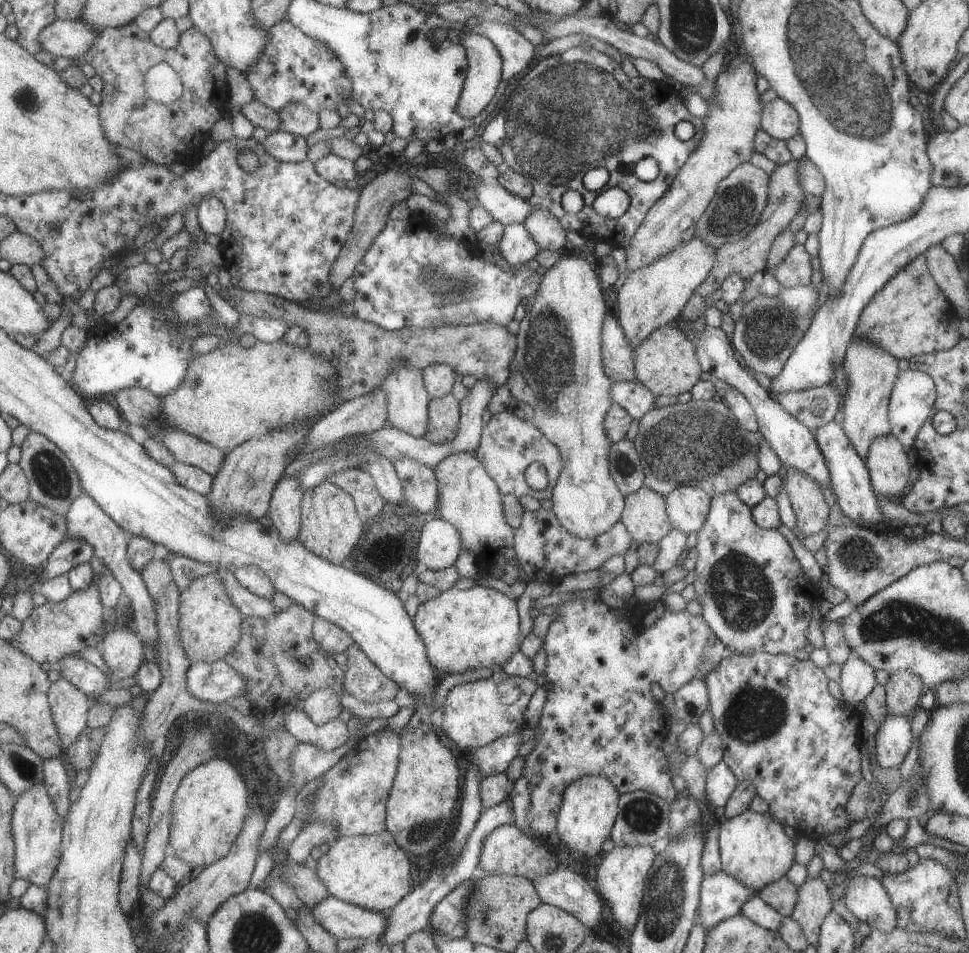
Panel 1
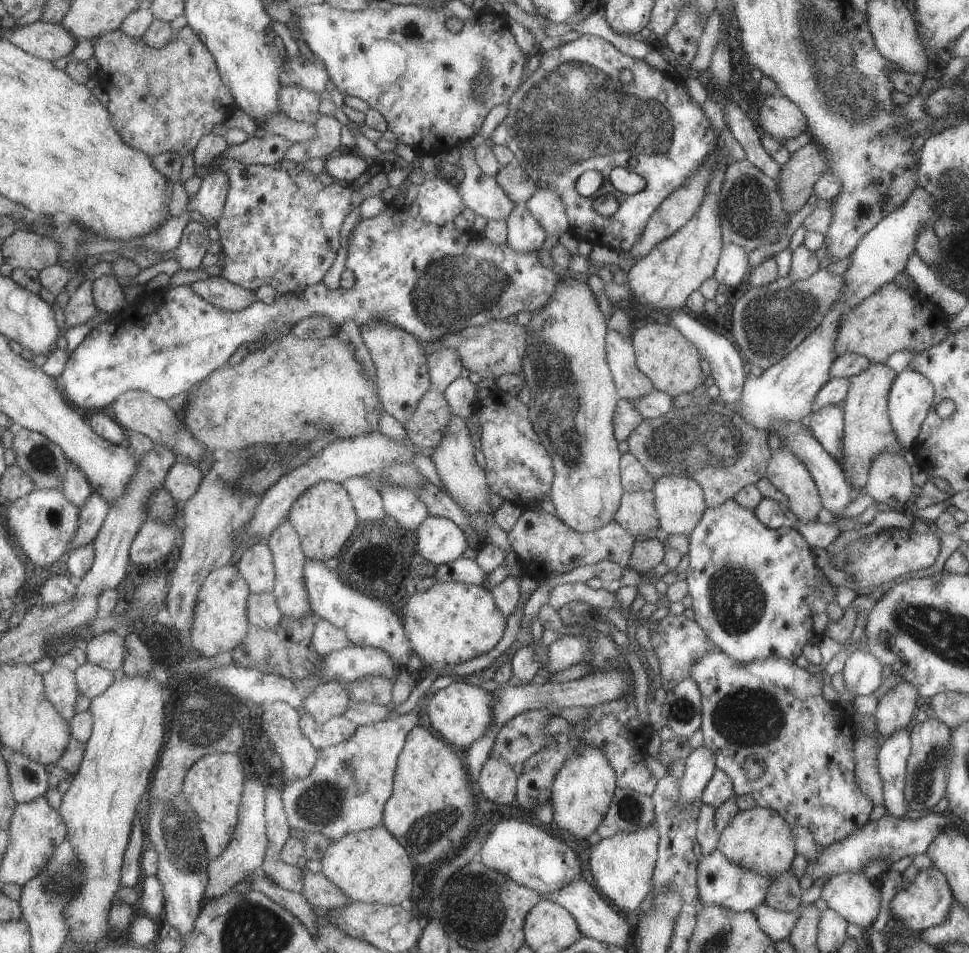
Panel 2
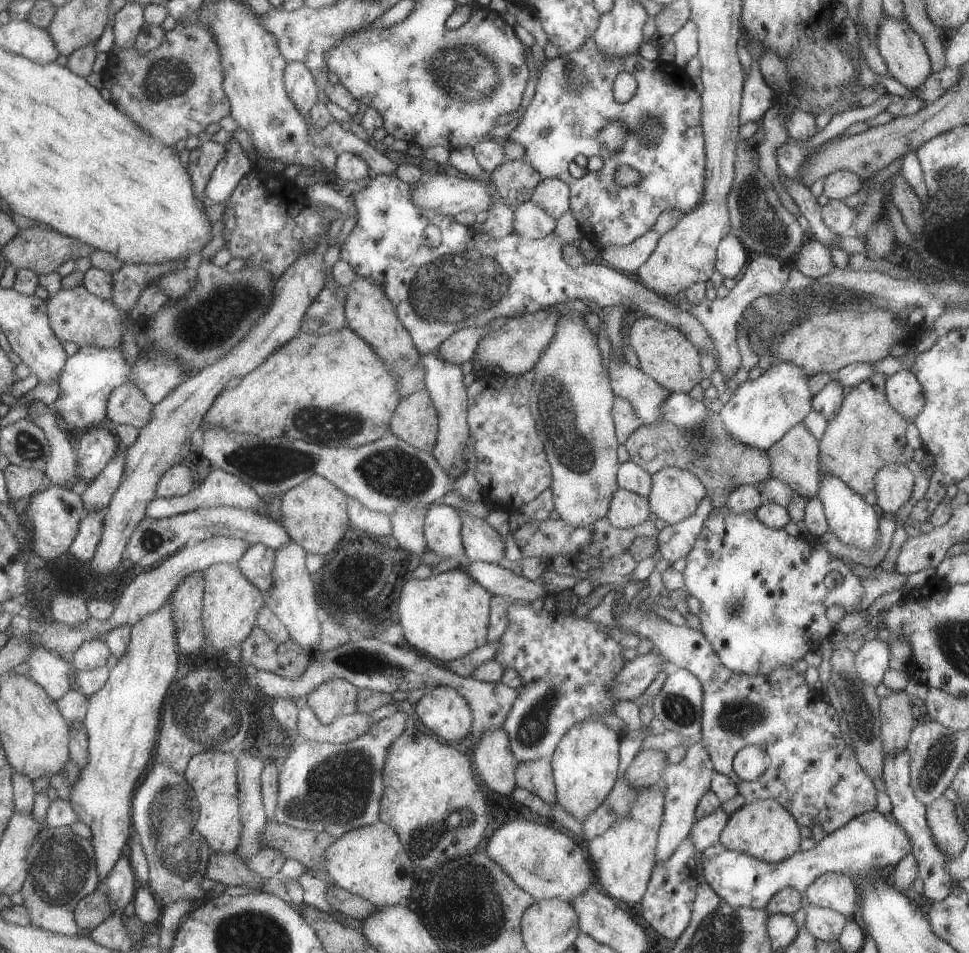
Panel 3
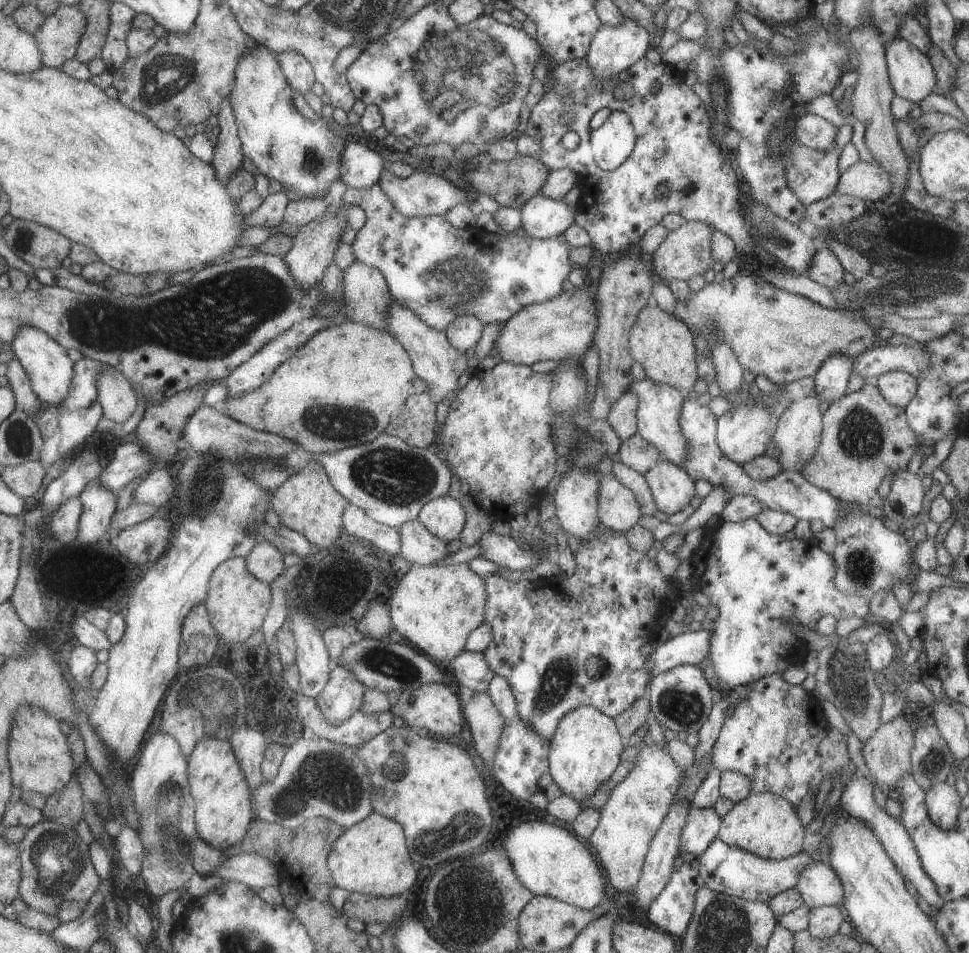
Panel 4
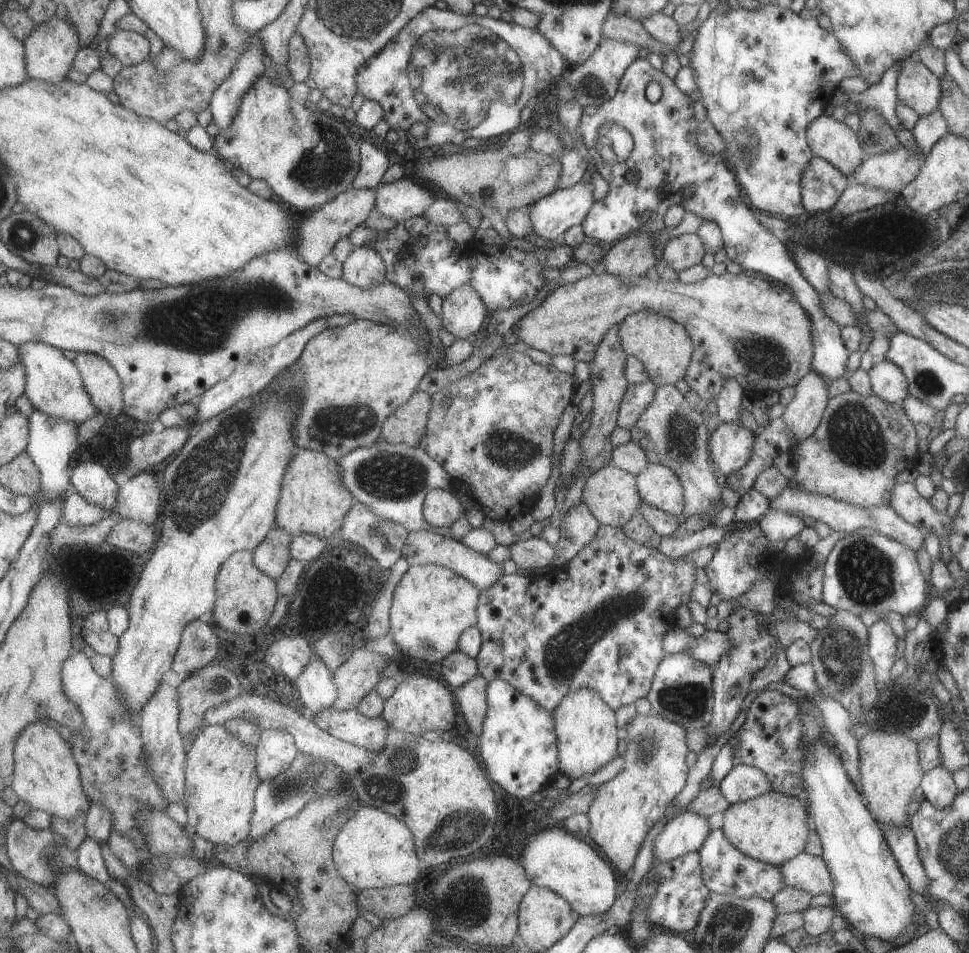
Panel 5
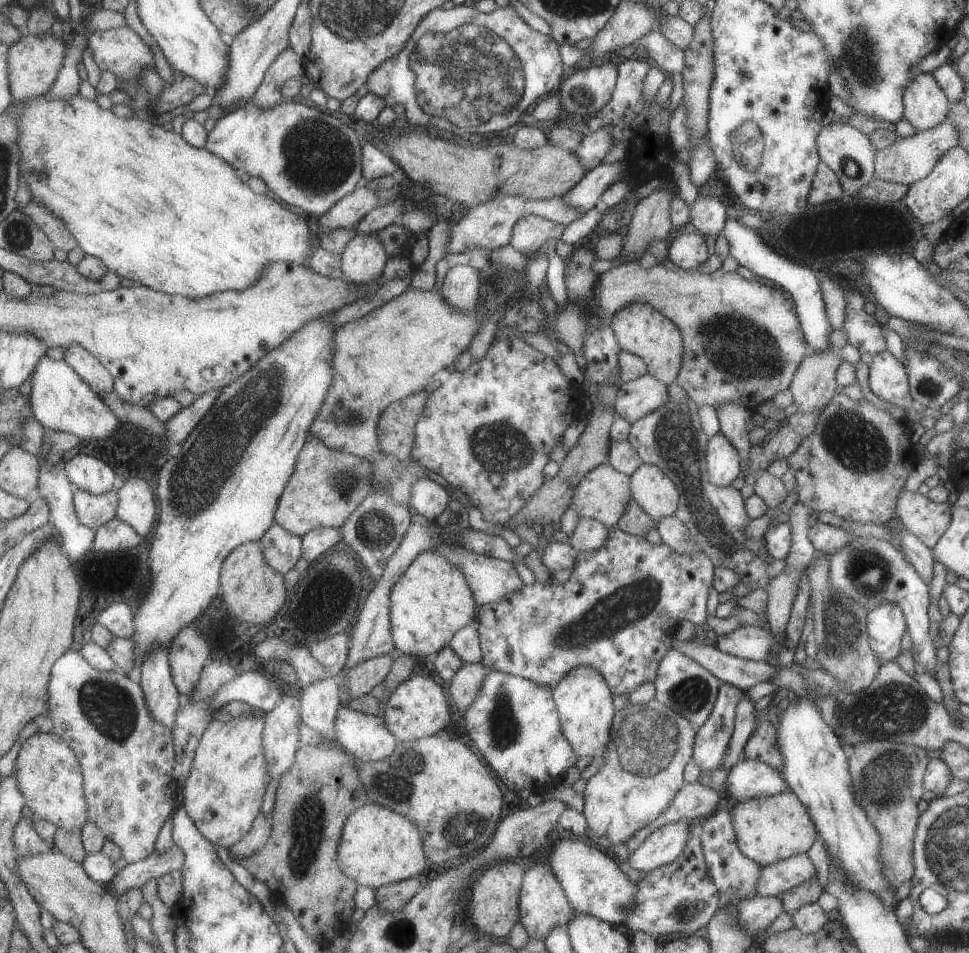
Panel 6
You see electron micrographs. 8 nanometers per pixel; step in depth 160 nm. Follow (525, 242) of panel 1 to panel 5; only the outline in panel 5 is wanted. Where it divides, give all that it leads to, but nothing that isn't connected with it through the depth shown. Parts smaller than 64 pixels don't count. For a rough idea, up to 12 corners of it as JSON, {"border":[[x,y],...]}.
{"border":[[578,182],[528,208],[532,232],[551,243],[581,224],[594,201]]}

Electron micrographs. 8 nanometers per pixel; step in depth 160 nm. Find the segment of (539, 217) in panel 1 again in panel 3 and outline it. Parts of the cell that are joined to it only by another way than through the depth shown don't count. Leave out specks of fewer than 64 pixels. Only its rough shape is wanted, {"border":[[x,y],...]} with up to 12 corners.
{"border":[[541,179],[531,201],[553,219],[567,212],[569,187]]}

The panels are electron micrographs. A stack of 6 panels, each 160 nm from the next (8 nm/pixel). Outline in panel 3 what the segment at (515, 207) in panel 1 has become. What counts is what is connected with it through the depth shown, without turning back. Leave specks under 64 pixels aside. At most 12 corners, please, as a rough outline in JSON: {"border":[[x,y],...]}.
{"border":[[438,172],[413,185],[412,203],[446,215],[492,204],[490,173],[458,179]]}

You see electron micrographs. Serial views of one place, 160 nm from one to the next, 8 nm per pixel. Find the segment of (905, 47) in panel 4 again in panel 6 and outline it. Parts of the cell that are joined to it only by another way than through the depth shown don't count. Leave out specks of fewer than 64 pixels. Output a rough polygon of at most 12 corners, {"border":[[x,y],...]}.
{"border":[[931,73],[905,86],[903,114],[918,131],[946,119],[948,98]]}

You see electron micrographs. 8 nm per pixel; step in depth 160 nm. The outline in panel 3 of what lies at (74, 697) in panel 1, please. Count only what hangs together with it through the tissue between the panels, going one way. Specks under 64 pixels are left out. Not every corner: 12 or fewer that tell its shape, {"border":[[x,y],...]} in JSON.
{"border":[[33,647],[28,675],[54,701],[72,688],[68,658]]}

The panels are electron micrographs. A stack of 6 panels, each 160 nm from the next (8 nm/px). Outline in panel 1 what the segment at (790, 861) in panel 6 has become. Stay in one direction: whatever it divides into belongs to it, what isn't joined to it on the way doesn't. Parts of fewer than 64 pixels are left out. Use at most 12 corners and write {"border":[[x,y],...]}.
{"border":[[848,879],[841,898],[857,920],[884,933],[897,927],[879,879]]}

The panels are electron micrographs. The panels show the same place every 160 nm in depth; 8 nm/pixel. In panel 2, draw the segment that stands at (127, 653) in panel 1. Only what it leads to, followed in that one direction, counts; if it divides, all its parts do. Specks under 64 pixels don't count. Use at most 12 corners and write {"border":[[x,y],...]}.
{"border":[[122,630],[93,635],[83,644],[87,662],[109,672],[122,668]]}

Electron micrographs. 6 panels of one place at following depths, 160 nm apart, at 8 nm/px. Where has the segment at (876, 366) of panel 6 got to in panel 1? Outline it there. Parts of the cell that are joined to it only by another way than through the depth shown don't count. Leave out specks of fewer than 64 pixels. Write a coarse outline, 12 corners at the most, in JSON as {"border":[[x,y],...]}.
{"border":[[898,371],[889,400],[890,433],[906,452],[931,416],[933,379]]}

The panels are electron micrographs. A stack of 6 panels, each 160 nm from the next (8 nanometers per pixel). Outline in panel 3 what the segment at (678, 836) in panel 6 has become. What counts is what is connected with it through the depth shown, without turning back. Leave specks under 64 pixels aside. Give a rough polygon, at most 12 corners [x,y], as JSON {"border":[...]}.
{"border":[[719,806],[690,828],[699,852],[718,842],[728,814]]}

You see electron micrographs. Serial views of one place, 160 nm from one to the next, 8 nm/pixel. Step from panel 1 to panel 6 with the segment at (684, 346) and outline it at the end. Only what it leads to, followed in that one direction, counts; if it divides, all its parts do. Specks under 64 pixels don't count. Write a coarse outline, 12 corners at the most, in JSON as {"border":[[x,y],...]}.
{"border":[[648,304],[617,311],[610,327],[666,387],[676,382],[682,338]]}

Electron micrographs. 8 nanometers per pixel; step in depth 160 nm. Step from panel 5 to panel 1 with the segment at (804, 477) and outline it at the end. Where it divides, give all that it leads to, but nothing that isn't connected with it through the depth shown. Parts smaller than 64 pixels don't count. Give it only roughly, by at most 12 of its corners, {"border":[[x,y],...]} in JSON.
{"border":[[852,337],[840,427],[857,454],[890,432],[897,359]]}

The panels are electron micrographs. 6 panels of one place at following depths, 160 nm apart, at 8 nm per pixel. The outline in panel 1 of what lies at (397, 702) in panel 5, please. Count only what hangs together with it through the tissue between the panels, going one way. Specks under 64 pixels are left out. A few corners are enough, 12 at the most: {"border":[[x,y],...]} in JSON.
{"border":[[497,666],[451,681],[440,728],[475,749],[522,728],[538,685]]}

